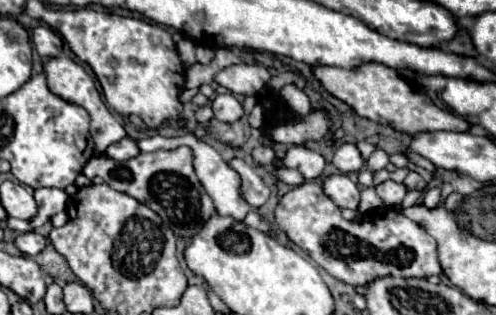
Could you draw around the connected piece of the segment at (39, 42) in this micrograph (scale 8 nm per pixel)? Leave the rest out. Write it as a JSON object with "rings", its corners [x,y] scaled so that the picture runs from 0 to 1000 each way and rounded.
{"rings":[[[79,83],[67,95],[67,146],[83,184],[115,184],[127,159],[123,114],[99,83]]]}

